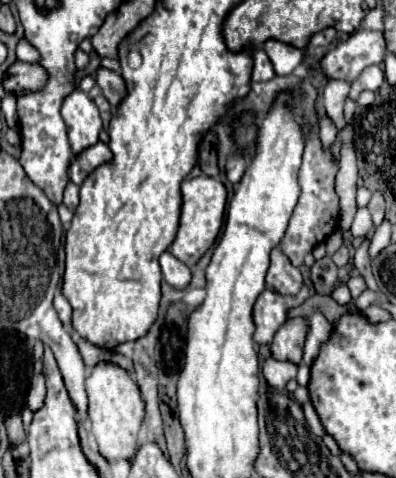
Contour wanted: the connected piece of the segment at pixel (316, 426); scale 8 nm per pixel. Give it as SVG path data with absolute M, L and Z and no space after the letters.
M308 402L308 404L304 404L302 408L304 408L304 414L306 414L306 422L308 422L310 430L312 430L316 436L324 436L324 426L322 426L322 422L320 422L320 418L318 418L318 414L316 414L314 406Z

